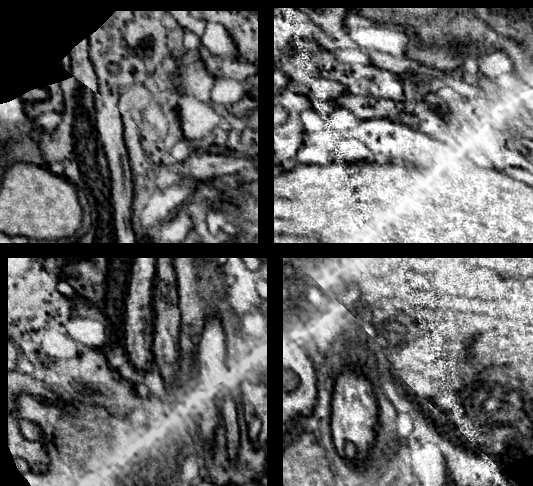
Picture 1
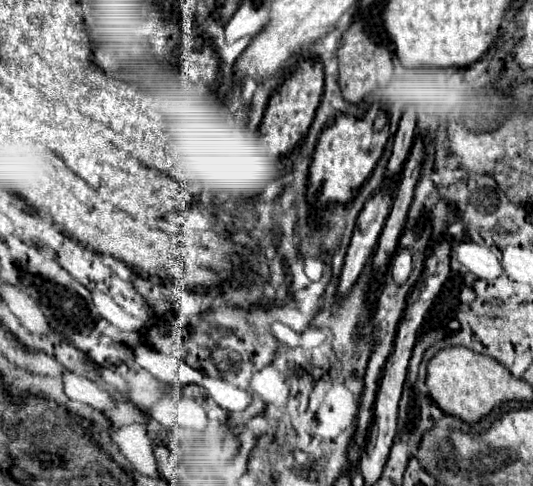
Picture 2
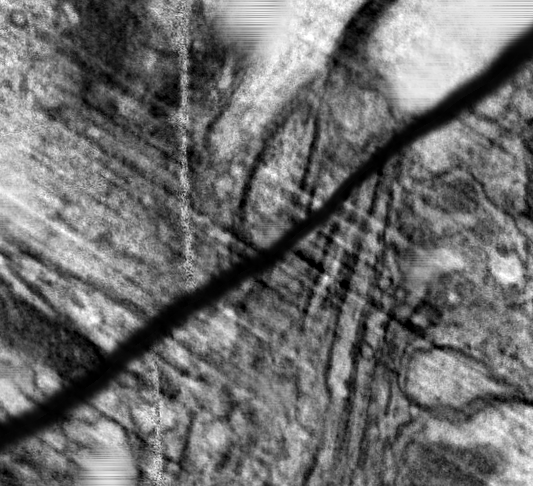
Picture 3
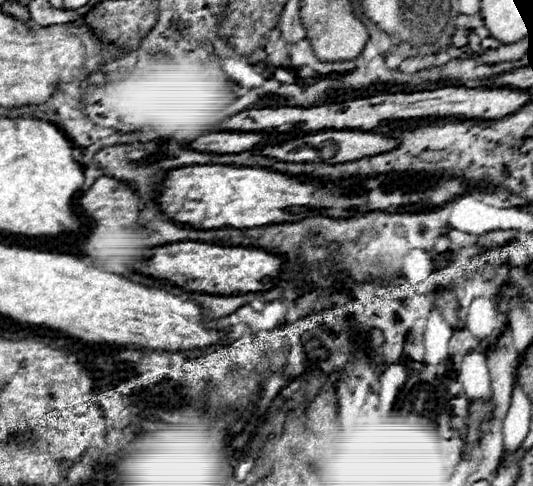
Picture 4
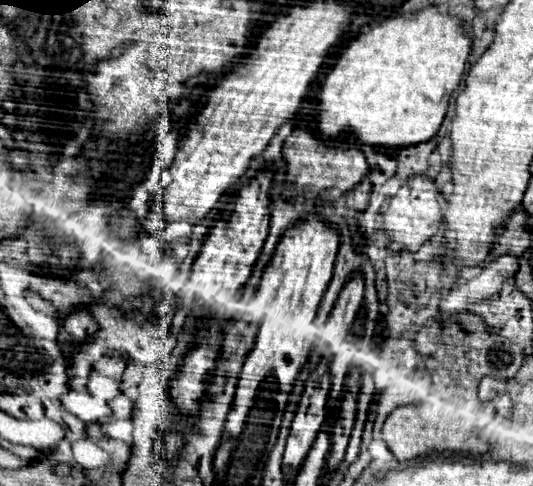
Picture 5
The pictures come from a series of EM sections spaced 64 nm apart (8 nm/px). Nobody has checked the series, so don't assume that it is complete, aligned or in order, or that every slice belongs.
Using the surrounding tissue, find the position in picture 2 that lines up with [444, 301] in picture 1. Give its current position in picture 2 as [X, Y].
[158, 127]

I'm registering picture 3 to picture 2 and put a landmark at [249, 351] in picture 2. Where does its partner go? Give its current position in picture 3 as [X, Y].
[229, 350]

